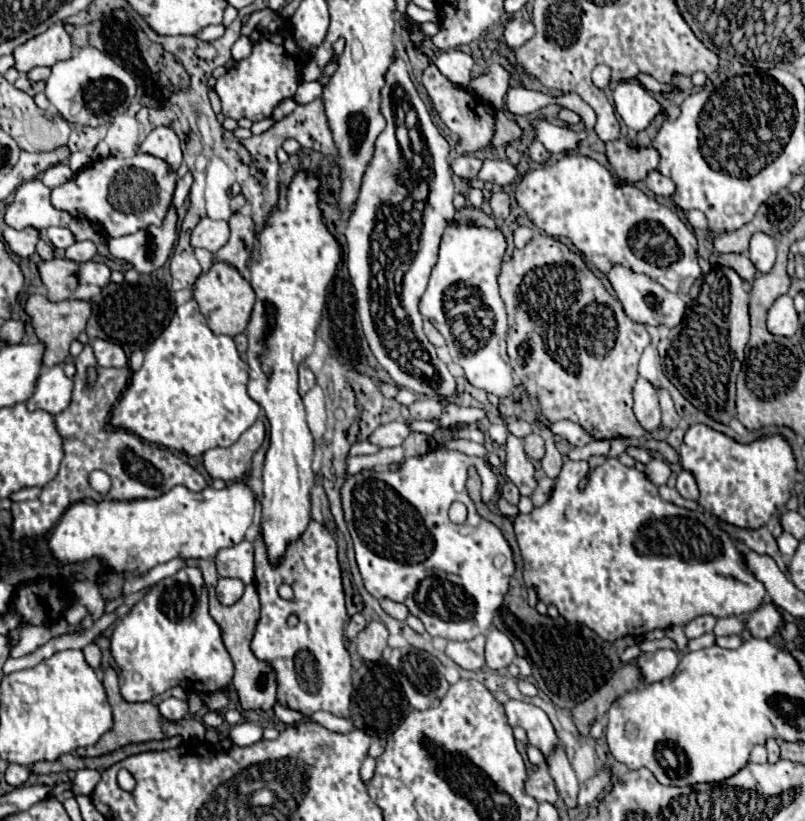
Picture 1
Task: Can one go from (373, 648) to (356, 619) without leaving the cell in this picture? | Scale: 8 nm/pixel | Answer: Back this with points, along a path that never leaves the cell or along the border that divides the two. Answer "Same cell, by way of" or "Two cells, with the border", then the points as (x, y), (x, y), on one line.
Two cells, with the border (352, 643), (356, 641), (359, 632), (362, 632), (363, 628), (366, 628), (369, 619)

